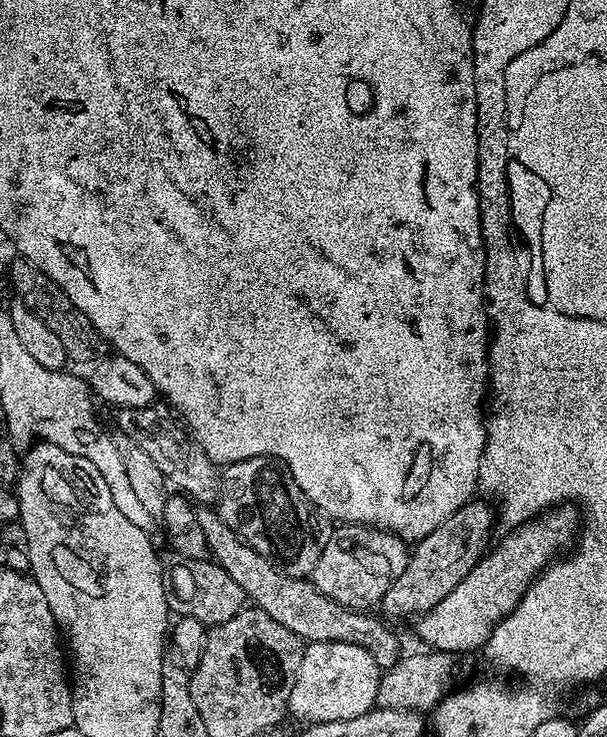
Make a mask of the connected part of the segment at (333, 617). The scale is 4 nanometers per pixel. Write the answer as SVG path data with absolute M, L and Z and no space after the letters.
M199 507L196 512L211 557L238 586L242 586L245 597L255 607L270 614L276 622L286 626L290 632L306 642L342 641L362 646L382 670L392 668L400 661L400 640L384 624L386 622L381 617L378 619L370 616L371 613L346 608L322 594L309 579L286 575L283 569L234 534L215 509Z

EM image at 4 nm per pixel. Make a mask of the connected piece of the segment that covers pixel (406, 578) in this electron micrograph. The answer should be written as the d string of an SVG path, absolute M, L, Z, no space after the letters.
M473 498L463 504L454 515L446 518L446 522L442 522L442 526L430 530L430 534L426 534L426 538L415 541L408 557L408 565L380 600L379 611L384 611L385 613L380 612L385 617L393 616L394 619L400 620L403 616L419 617L434 606L438 606L438 602L442 602L442 598L446 598L446 594L450 594L450 590L454 590L454 586L458 586L458 582L462 582L462 578L466 578L466 574L470 574L470 570L474 570L476 563L489 551L490 545L493 543L492 527L497 527L497 524L497 513L487 499Z

